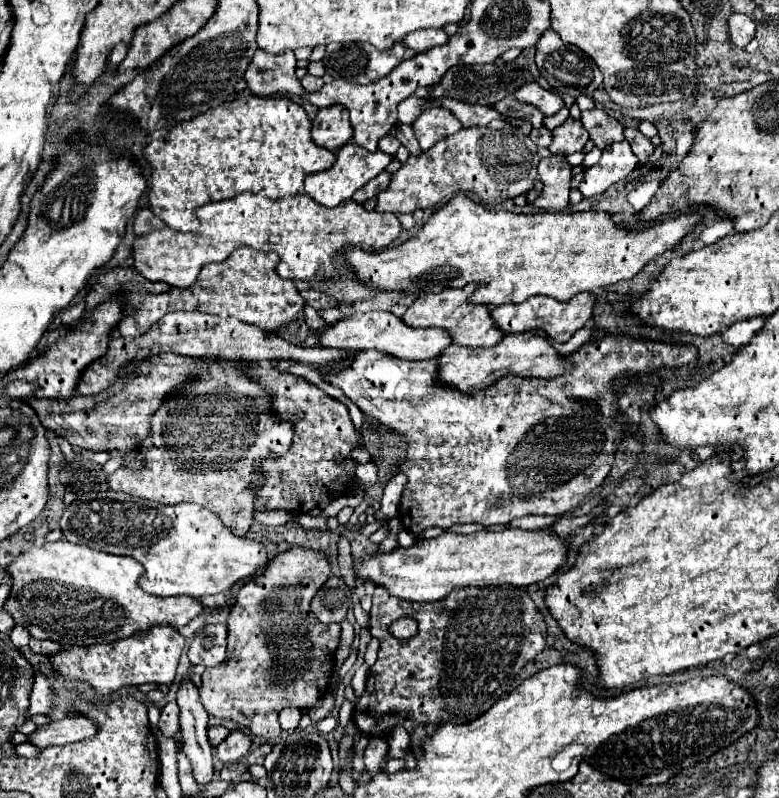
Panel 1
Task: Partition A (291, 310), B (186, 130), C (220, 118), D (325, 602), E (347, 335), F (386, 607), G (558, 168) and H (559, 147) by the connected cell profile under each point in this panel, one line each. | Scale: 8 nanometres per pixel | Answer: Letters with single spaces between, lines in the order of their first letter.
A
B C
D
E
F
G
H

